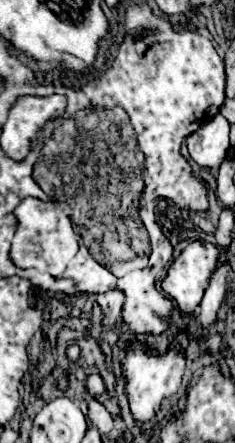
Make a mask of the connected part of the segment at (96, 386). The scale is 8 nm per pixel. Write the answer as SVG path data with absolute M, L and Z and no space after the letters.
M90 374L86 378L86 390L90 396L96 396L100 398L100 394L106 392L106 384L104 384L104 378L100 374Z

